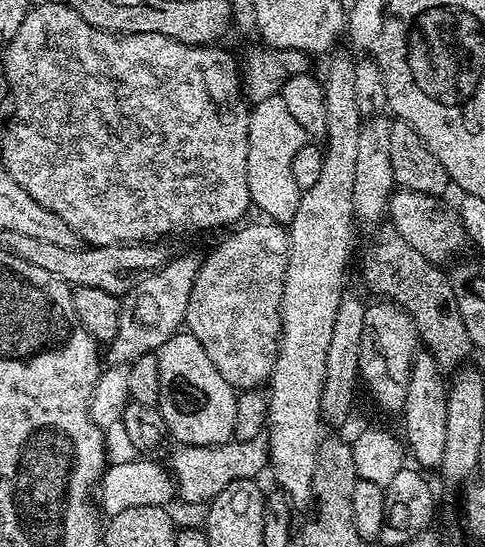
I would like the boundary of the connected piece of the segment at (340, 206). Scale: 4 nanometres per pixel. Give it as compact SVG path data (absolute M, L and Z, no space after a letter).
M331 56L330 62L326 65L326 77L324 76L325 102L327 107L327 129L324 136L324 168L320 170L320 179L313 187L303 189L300 207L296 207L296 215L288 223L290 234L290 250L288 251L288 263L286 264L286 274L282 280L282 336L278 339L278 354L274 360L274 369L270 373L268 382L268 440L270 442L270 463L269 472L274 472L274 481L291 497L294 501L309 502L310 492L312 491L312 475L316 471L316 455L320 451L320 443L324 436L324 422L322 420L322 408L320 407L320 395L324 391L324 375L326 374L326 360L328 359L328 343L332 343L332 326L336 324L336 307L340 307L340 299L344 292L342 284L346 281L346 264L350 261L350 240L354 237L354 204L352 203L352 179L356 175L356 155L359 148L359 138L364 118L360 107L356 107L356 64L353 60L349 61L346 57Z

